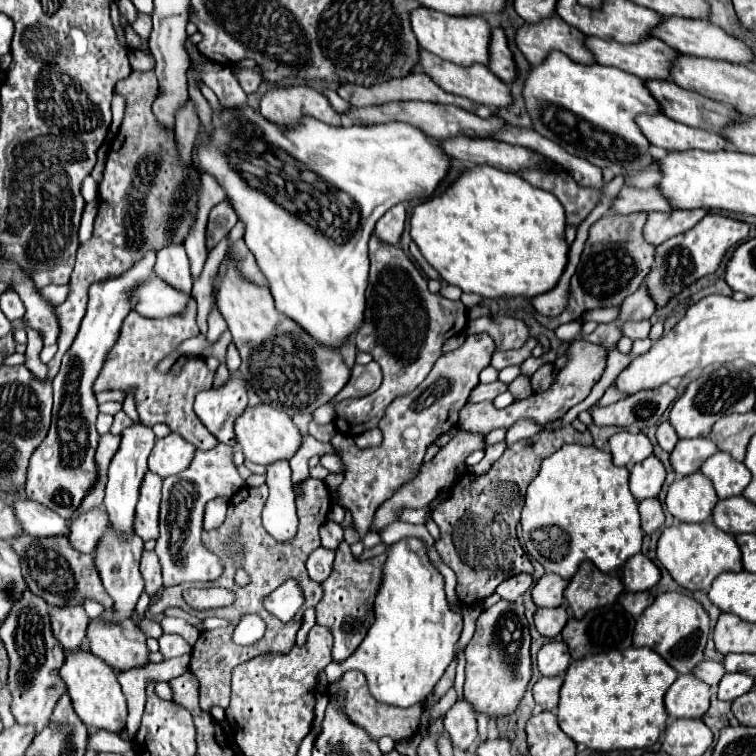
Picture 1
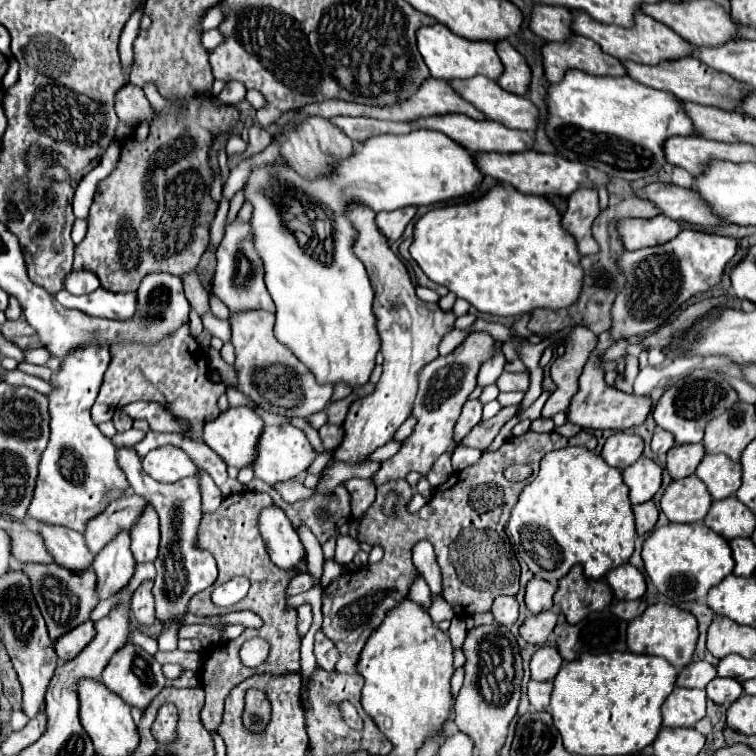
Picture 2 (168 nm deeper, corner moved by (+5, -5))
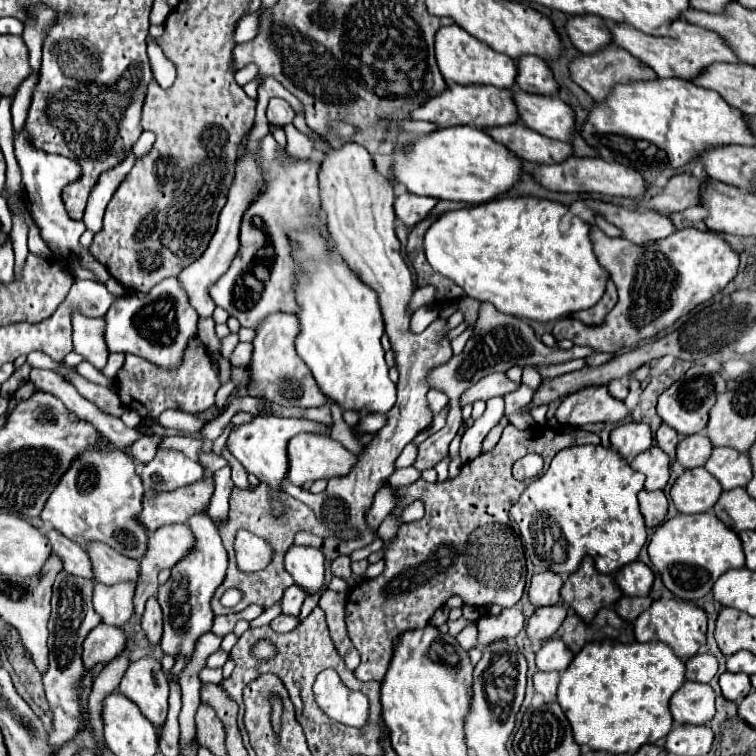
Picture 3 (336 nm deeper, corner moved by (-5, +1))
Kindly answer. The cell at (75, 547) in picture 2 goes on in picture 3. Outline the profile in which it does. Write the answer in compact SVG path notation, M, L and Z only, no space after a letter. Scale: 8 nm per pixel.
M92 542L90 548L86 548L86 550L88 550L88 556L94 566L94 576L100 584L114 586L124 580L138 584L138 580L140 580L140 562L138 560L130 560L102 542Z

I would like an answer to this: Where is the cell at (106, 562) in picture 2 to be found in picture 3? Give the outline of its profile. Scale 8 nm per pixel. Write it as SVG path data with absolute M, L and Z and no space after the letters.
M122 582L116 586L96 584L92 606L100 614L104 624L124 628L134 614L132 598L134 598L132 582Z

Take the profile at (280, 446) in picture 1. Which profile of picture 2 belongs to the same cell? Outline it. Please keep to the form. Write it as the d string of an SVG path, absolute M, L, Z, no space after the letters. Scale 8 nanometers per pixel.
M292 424L264 426L264 432L260 434L260 444L256 446L256 460L252 462L252 470L256 478L268 484L274 484L274 482L302 476L314 458L316 458L316 452L312 450L310 442L306 440L306 434L300 428Z

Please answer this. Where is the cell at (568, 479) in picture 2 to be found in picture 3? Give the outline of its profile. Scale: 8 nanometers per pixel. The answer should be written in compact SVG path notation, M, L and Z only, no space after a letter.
M590 444L572 446L554 456L550 468L522 492L520 500L514 504L510 514L522 532L524 550L536 568L566 576L578 568L586 552L588 556L594 558L598 572L614 574L618 568L638 558L640 548L648 538L644 516L638 508L638 498L636 498L642 488L644 488L644 474L632 470L630 464L624 458L620 458L618 452Z

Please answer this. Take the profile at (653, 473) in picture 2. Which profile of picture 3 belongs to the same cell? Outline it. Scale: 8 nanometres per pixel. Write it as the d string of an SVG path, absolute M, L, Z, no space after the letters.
M650 446L644 454L638 454L630 466L646 476L646 490L662 490L670 480L670 458L658 446Z

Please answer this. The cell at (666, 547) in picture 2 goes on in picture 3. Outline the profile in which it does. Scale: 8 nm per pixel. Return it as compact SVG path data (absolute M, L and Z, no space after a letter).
M714 512L692 516L678 514L676 518L660 524L650 538L648 556L654 568L660 572L664 586L676 598L688 602L704 598L726 570L744 566L744 552L738 534L718 522Z

